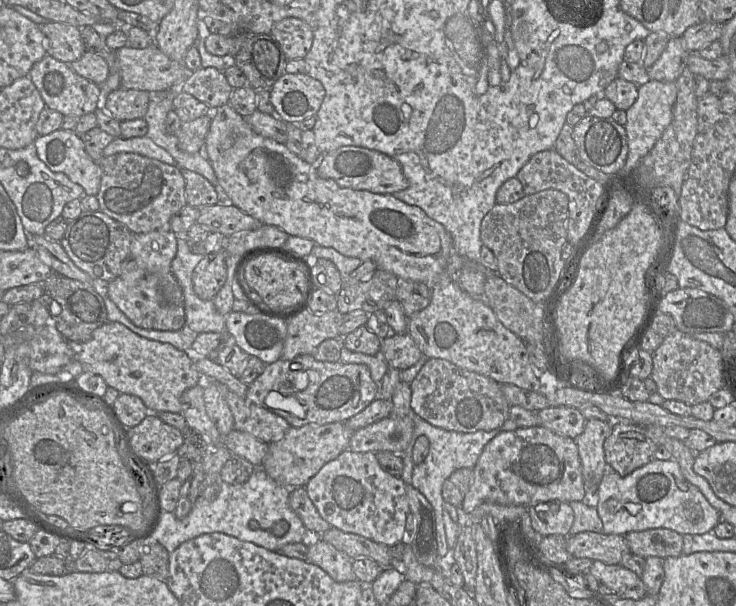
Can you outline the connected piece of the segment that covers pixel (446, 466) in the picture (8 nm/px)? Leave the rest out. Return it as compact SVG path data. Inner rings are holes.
M414 413L414 431L407 449L401 454L403 458L403 472L400 477L405 484L410 484L419 490L432 505L436 517L437 529L437 552L440 557L444 557L449 553L449 547L446 539L446 531L443 519L443 508L445 508L454 522L458 522L460 514L462 514L462 506L455 507L454 505L445 502L442 497L442 486L445 480L456 470L460 468L473 469L476 465L480 454L485 445L498 434L506 431L513 431L518 428L517 424L508 419L505 423L494 430L484 431L479 430L472 433L461 433L456 431L448 431L439 427L435 427ZM421 435L425 435L429 439L429 452L424 461L418 465L413 463L413 448L415 441Z

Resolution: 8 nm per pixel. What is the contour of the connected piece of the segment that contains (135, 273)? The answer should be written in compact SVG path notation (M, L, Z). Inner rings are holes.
M129 258L119 275L107 284L108 297L137 327L147 330L178 331L186 324L182 288L173 274L152 274Z

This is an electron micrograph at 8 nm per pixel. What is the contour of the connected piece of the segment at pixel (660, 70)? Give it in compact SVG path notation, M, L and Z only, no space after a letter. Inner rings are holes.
M682 36L670 37L659 59L652 65L652 67L648 69L650 80L657 80L661 82L676 82L687 64L687 58L690 53L697 52L689 52L686 49L685 42Z

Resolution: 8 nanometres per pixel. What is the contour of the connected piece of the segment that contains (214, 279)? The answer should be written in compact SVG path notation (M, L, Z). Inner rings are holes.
M224 251L205 254L192 273L195 294L202 300L213 300L225 284L227 273Z

